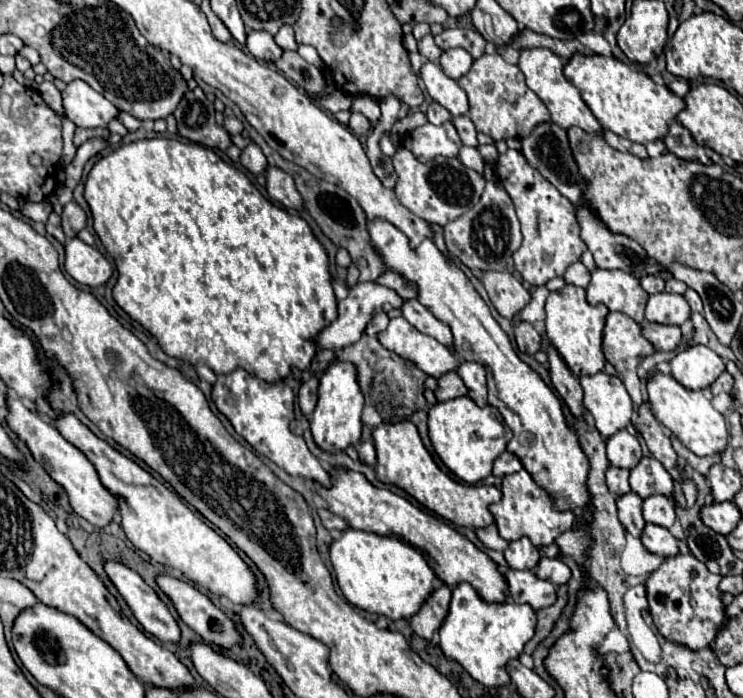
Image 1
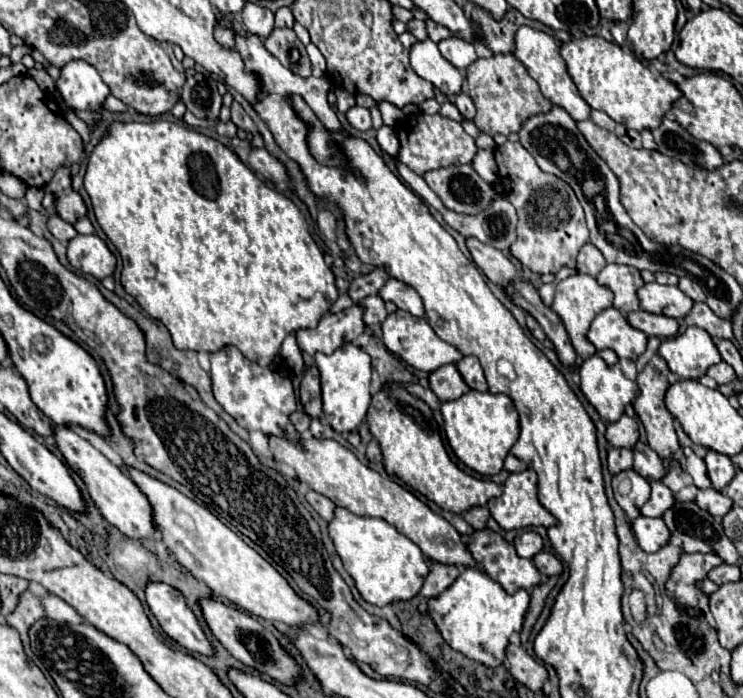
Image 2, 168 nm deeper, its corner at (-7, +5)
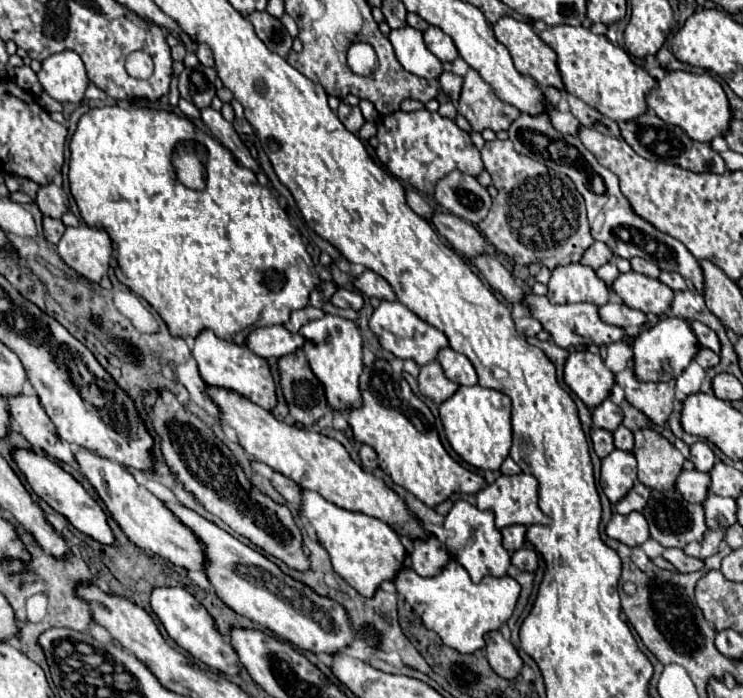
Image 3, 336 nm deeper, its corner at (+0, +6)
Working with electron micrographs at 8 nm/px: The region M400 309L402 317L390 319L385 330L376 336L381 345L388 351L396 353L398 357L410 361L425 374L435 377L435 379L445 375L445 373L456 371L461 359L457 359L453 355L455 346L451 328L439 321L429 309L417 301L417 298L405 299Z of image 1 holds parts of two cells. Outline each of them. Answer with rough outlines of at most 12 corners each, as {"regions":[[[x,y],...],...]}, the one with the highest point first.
{"regions":[[[405,299],[402,317],[420,333],[455,349],[451,328],[417,301]],[[404,317],[376,338],[435,379],[456,371],[455,351]]]}

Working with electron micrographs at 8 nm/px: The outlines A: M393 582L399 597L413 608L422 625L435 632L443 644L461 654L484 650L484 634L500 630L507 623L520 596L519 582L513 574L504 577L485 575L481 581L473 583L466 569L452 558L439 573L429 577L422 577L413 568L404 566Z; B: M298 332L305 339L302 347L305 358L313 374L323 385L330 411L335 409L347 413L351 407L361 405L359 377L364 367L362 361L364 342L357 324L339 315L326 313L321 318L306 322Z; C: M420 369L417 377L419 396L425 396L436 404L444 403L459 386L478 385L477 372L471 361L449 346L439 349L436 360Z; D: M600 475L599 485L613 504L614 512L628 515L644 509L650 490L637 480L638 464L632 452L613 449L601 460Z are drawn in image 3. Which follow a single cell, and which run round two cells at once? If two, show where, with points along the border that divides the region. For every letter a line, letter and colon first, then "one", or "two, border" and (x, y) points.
A: one
B: one
C: two, border (437, 360), (444, 374), (454, 383), (460, 385)
D: two, border (636, 479), (626, 493), (613, 505)

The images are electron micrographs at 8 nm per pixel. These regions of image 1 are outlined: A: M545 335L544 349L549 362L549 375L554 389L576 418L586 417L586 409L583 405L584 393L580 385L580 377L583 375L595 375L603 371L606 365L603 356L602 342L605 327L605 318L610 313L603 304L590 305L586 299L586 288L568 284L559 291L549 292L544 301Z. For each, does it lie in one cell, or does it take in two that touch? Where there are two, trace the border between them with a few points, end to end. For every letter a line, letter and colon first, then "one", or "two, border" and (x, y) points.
A: two, border (547, 343), (557, 351), (565, 365), (579, 378)

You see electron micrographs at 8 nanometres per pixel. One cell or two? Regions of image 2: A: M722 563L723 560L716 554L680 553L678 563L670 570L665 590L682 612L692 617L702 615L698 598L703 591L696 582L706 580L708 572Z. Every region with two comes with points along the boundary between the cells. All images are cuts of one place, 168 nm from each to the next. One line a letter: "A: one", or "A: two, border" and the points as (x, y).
A: one

